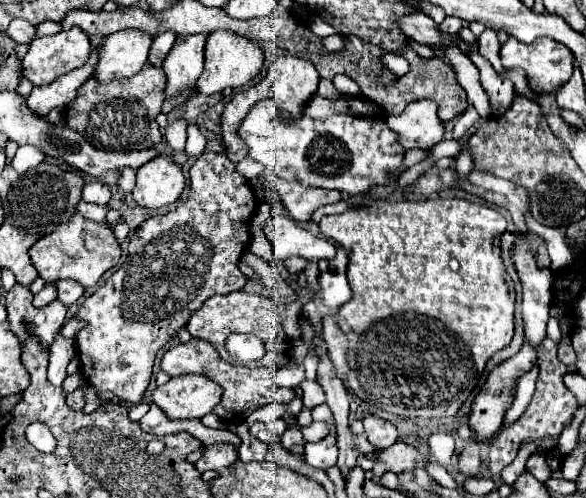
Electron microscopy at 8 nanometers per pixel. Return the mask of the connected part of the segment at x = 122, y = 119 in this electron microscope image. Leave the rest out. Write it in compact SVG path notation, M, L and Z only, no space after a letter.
M149 61L139 73L129 79L115 79L111 83L97 83L87 79L77 97L65 107L67 125L75 127L93 147L105 151L141 151L155 147L163 135L155 117L161 113L165 101L167 77L163 69L153 67Z

